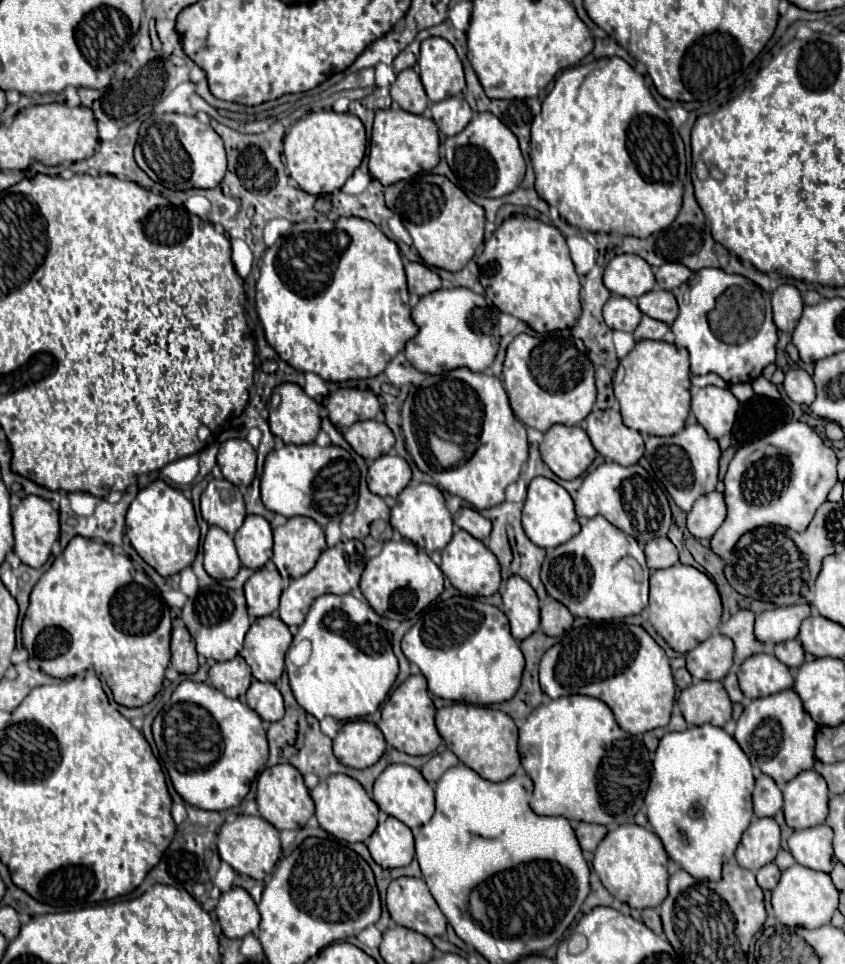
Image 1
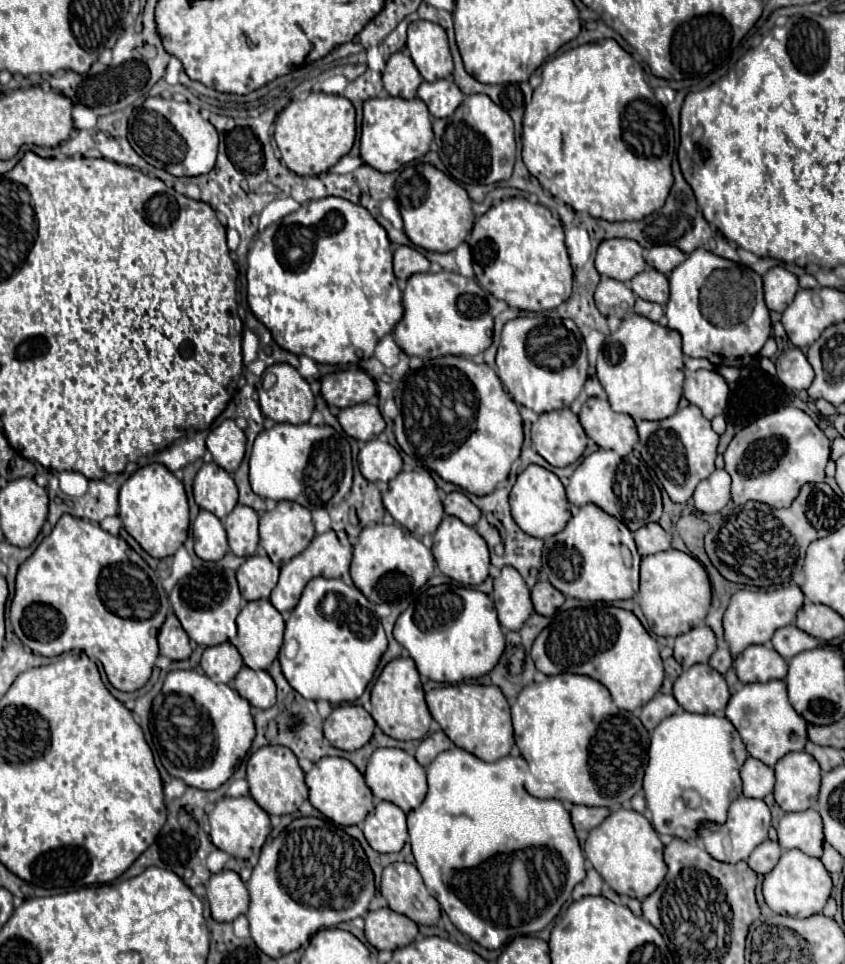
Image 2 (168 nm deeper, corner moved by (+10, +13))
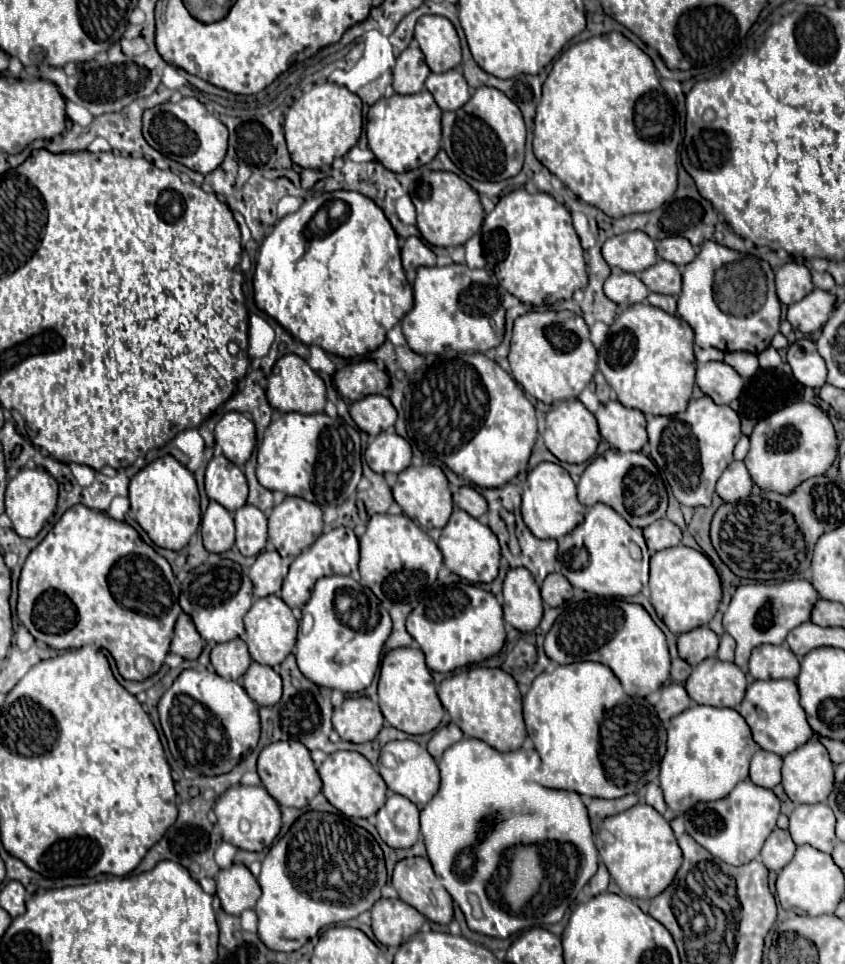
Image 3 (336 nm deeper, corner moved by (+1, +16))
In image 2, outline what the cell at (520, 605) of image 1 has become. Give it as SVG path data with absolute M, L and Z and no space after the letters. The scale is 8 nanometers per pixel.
M503 567L493 583L493 601L499 613L499 623L505 629L517 631L533 613L529 589L513 567Z

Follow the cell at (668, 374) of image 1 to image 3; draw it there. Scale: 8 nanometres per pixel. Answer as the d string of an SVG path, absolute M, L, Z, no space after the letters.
M646 302L632 304L618 314L614 324L610 324L608 338L598 350L598 370L604 374L606 382L614 388L618 400L626 408L638 408L640 412L654 416L678 414L686 410L688 400L692 396L694 368L696 368L692 344L694 344L694 332L682 318L672 316Z

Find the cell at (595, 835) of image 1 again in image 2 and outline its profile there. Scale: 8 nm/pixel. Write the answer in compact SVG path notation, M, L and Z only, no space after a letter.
M583 805L571 807L571 821L573 821L575 831L591 831L607 815L609 815L609 809L605 807L583 807Z

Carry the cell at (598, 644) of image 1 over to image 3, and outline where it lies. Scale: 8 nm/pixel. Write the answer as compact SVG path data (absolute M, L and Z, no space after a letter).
M588 598L566 604L544 640L546 656L558 664L594 660L612 668L630 696L648 696L670 676L664 632L640 604L618 598Z

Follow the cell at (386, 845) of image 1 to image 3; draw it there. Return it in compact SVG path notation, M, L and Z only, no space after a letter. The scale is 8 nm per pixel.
M392 794L376 814L376 828L380 838L390 848L410 848L420 838L420 810L404 796Z

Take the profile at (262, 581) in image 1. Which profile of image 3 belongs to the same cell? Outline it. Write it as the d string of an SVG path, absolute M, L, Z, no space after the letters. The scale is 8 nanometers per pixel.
M260 552L250 568L250 580L254 584L254 596L280 594L283 580L289 570L288 564L276 552Z

